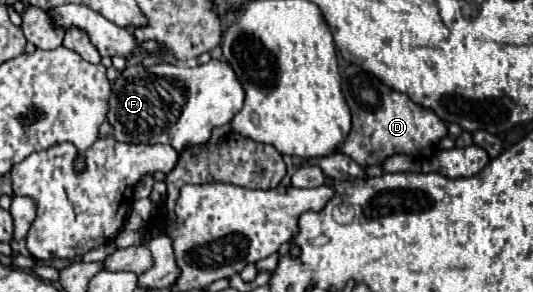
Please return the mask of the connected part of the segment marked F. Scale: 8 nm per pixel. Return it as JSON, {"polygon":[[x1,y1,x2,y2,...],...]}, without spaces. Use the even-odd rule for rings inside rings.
{"polygon":[[210,60,208,64,202,64,202,66,196,66,196,68,184,68,184,66,170,66,170,64,154,64,154,66,144,66,144,64,132,64,132,66,126,66,122,72,118,72,116,80,114,80,114,86,112,86,112,92,110,92,110,98,108,98,108,114,106,114,106,120,108,124,112,126,112,136,116,142,124,142,124,144,168,144,172,146,176,152,182,152,190,146,198,146,198,144,206,144,212,136,212,130,216,126,224,126,228,124,234,114,242,108,244,104,244,90,242,90,242,84,238,82,234,70,224,62,224,60]]}

